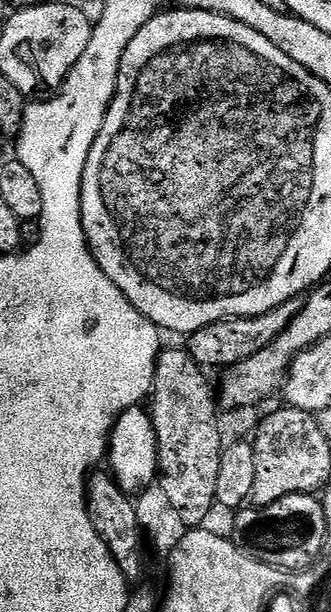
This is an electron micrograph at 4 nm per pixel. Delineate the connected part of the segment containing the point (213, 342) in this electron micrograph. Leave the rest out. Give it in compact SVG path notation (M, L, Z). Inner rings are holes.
M295 299L261 316L233 316L231 320L219 320L210 326L202 326L202 330L187 337L186 351L205 370L233 368L238 362L246 362L246 358L258 354L258 350L266 350L266 346L270 346L270 342L274 342L274 338L278 338L278 334L282 334L282 330L286 330L290 322L294 322L294 318L300 313L300 306L301 301Z

